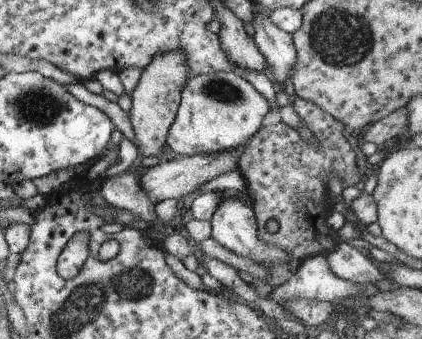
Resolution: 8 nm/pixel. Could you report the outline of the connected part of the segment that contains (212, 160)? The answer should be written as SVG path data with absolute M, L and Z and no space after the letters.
M236 147L224 153L210 153L210 155L190 155L190 157L172 157L170 160L159 161L156 165L150 166L140 177L140 189L148 195L152 204L163 199L174 198L181 200L182 197L198 191L198 189L210 179L238 169L236 159L242 155L243 147Z

